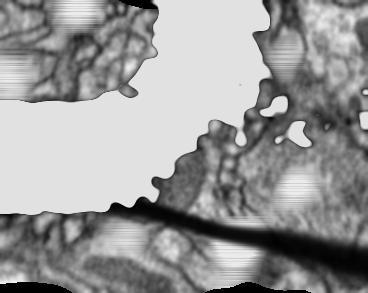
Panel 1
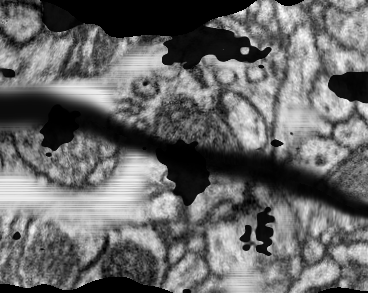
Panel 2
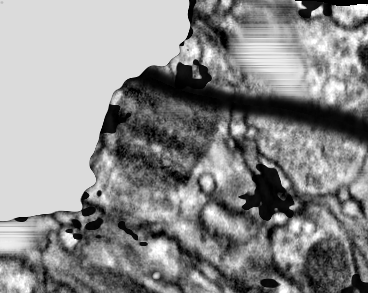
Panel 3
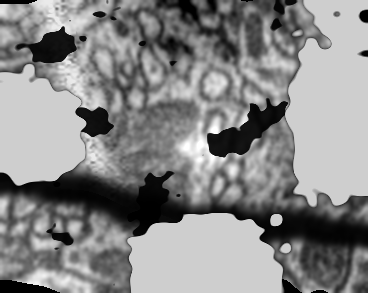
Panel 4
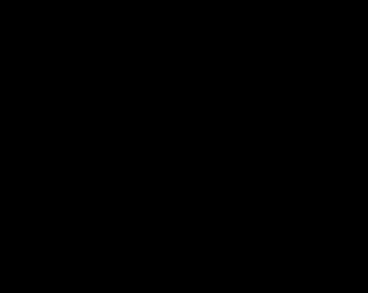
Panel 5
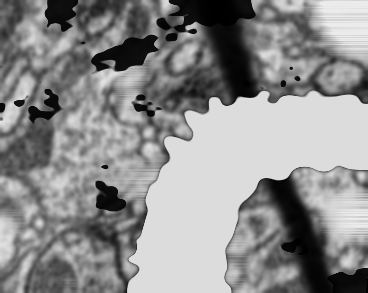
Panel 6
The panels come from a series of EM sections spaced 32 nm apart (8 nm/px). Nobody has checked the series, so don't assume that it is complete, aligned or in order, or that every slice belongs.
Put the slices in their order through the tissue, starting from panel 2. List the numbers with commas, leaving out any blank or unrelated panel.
2, 3, 1, 4, 6

